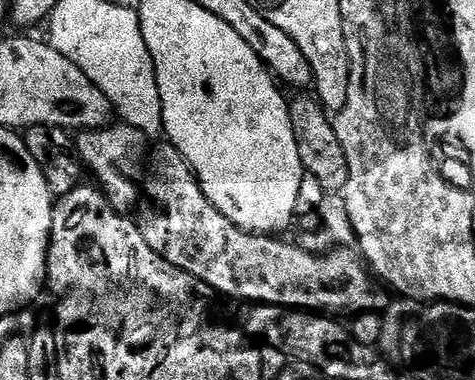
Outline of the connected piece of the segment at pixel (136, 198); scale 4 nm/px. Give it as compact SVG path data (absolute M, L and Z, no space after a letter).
M120 121L115 125L102 127L98 131L82 131L75 136L74 146L83 166L92 170L99 190L104 192L110 206L120 215L131 216L140 202L140 192L150 150L149 136L128 123Z

